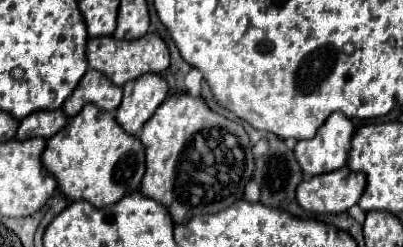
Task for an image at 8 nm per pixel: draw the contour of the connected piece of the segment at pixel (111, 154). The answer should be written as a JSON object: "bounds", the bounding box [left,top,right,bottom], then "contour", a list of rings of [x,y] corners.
{"bounds":[43,104,145,208],"contour":[[[87,104],[61,132],[47,140],[43,166],[57,178],[57,184],[67,198],[83,198],[95,208],[103,208],[141,188],[141,178],[145,174],[145,146],[141,146],[139,138],[127,134],[113,114]]]}

